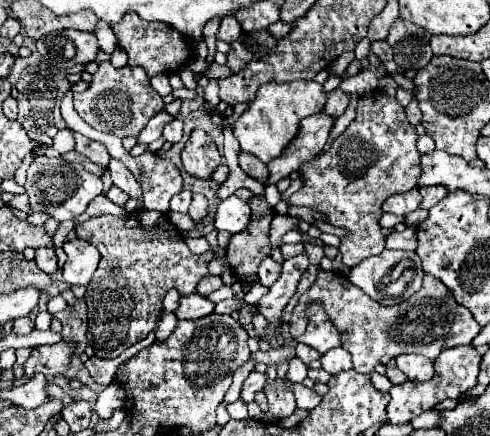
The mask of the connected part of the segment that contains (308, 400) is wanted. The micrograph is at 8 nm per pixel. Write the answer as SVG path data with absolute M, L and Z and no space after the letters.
M290 383L298 402L297 408L311 410L318 406L322 401L322 396L318 395L313 389L309 389L302 384Z

